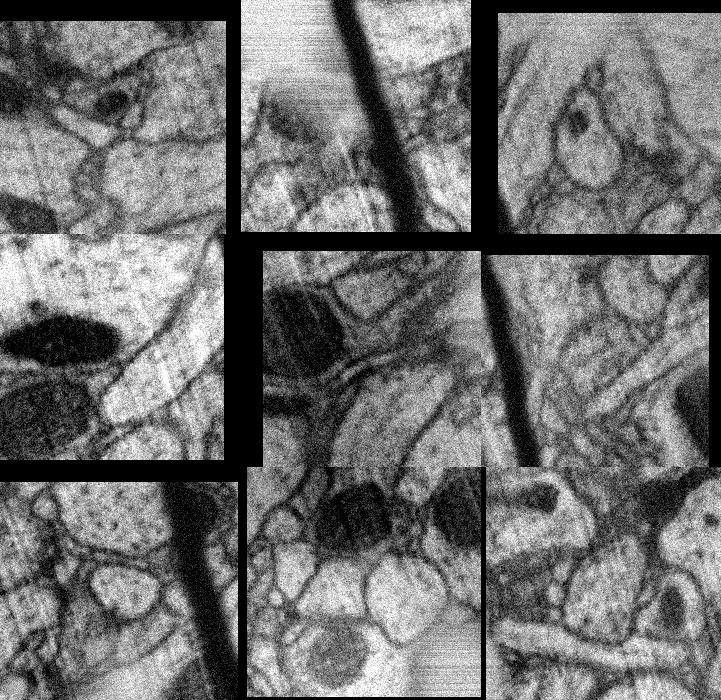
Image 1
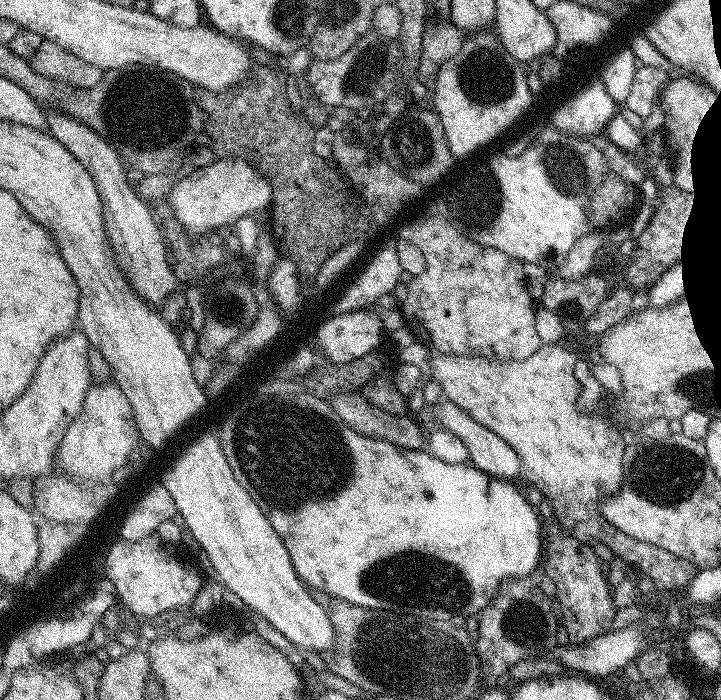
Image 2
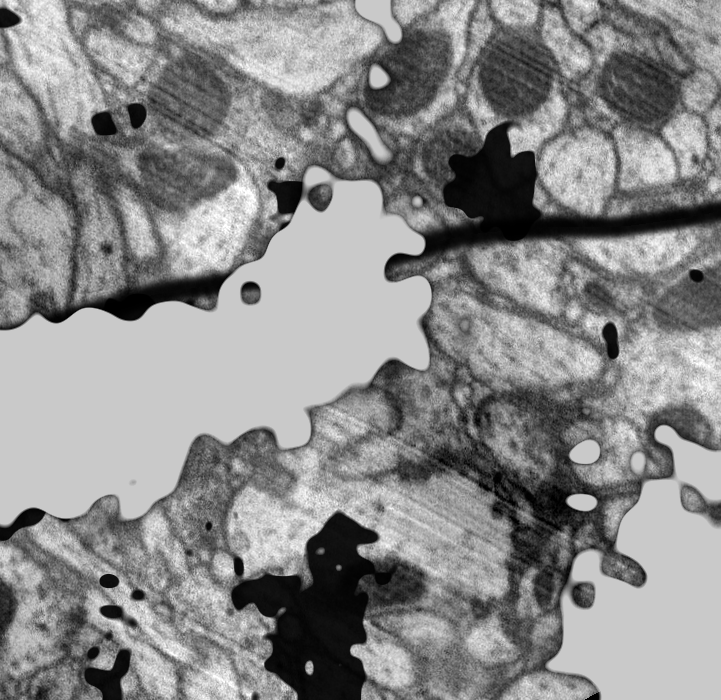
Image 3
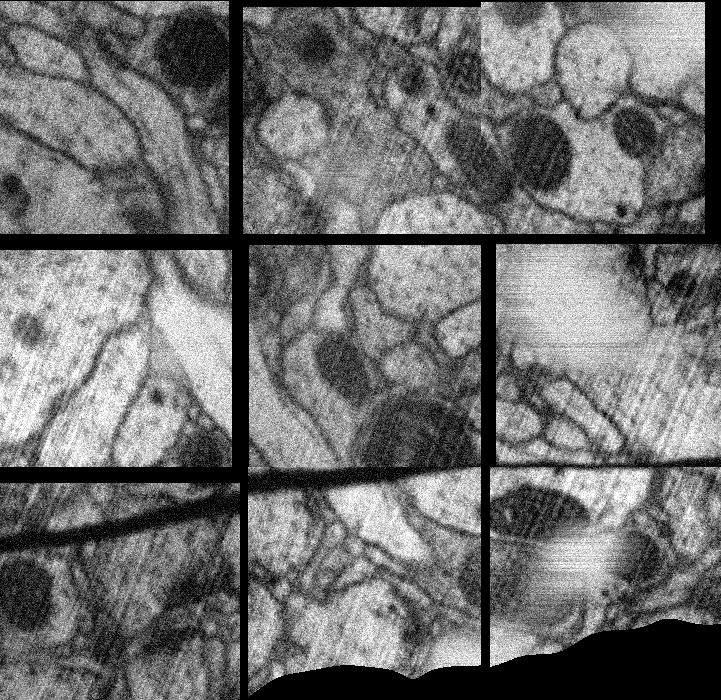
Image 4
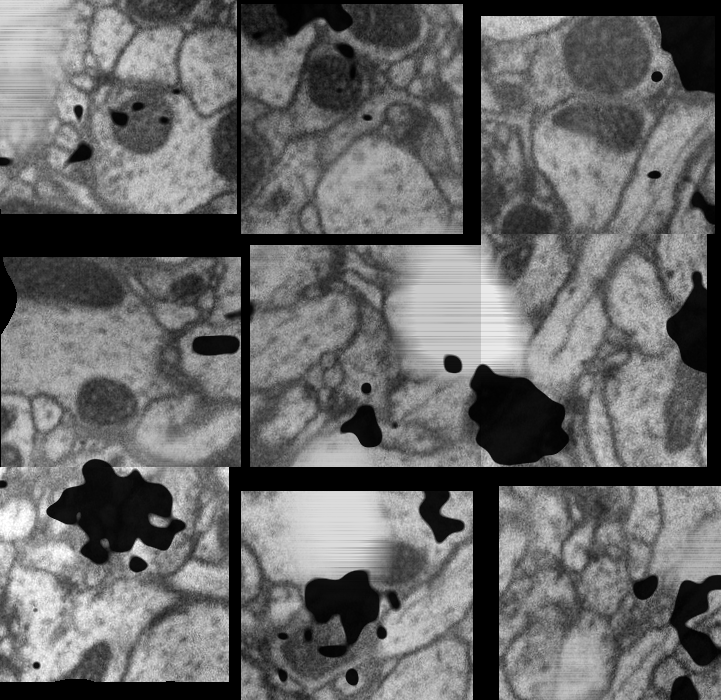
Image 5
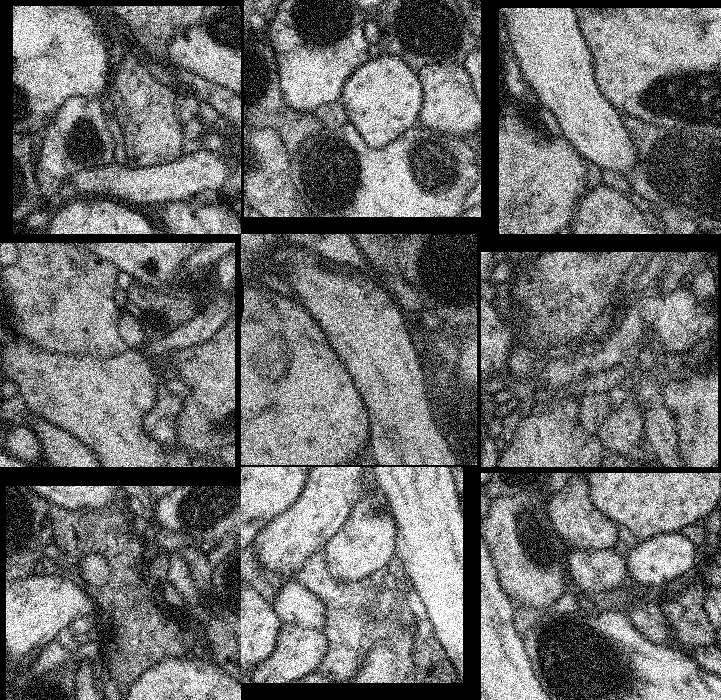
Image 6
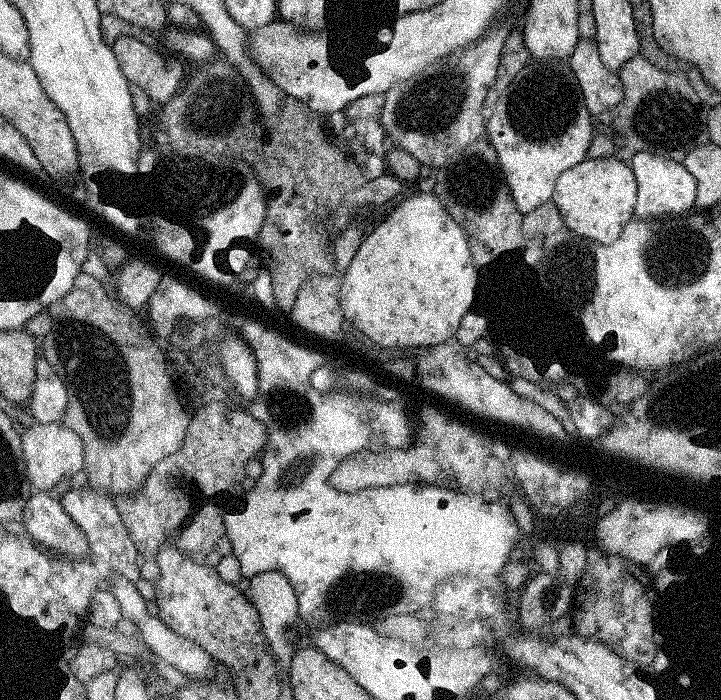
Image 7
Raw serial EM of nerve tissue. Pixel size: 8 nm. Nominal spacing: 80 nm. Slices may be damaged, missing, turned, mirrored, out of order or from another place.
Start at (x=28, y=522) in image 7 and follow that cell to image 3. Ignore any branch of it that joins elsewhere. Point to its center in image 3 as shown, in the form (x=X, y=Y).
(x=44, y=528)

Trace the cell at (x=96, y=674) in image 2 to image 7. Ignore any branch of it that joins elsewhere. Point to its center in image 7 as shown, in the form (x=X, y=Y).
(x=89, y=661)

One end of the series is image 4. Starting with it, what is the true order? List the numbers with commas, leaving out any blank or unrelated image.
4, 2, 6, 1, 5, 3, 7

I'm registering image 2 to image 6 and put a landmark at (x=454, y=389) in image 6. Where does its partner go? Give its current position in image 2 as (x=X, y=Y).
(x=155, y=241)

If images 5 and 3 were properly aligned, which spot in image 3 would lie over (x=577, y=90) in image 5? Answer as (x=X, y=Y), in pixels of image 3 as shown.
(x=216, y=141)

